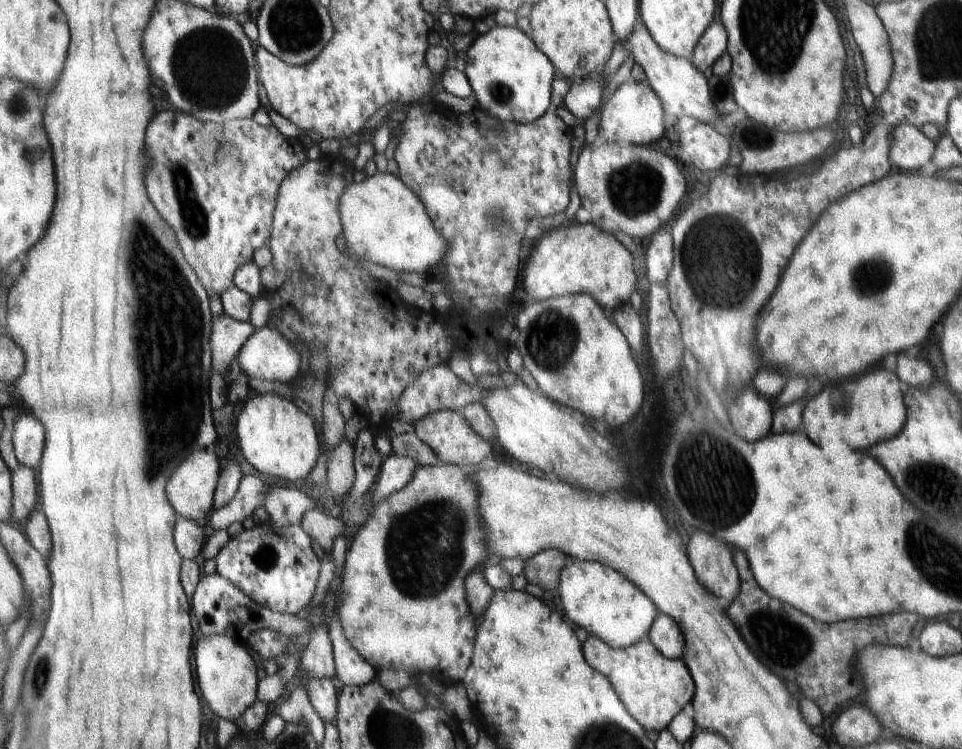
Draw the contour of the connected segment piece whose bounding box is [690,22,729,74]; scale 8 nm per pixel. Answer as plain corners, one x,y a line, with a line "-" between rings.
714,22
713,26
710,26
701,36
690,61
693,61
696,68
704,74
720,56
727,52
728,42
728,30
722,23

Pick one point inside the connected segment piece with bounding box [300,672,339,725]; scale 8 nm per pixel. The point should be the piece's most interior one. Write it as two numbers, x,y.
323,693

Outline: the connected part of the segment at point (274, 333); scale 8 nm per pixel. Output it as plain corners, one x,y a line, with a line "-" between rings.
268,326
254,329
238,351
238,366
248,377
266,378
291,383
298,376
300,368
300,349
282,333

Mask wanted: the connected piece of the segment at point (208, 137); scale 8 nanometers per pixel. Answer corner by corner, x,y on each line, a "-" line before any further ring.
177,110
160,112
154,124
150,124
148,146
154,162
148,172
150,196
167,223
178,233
190,264
198,271
210,294
218,294
221,298
234,286
240,266
252,262
254,251
270,238
272,212
276,210
281,185
289,172
302,164
302,160
296,158
300,156
296,150
278,150
284,142
286,138
274,125
260,128
253,118
215,123

